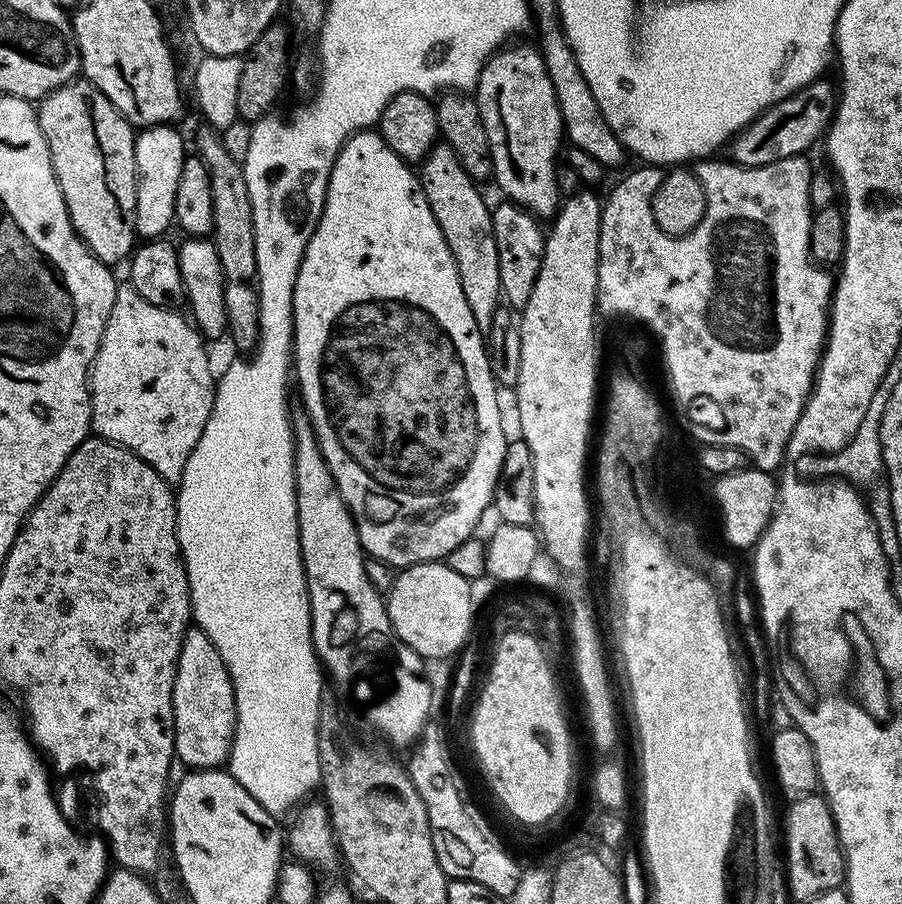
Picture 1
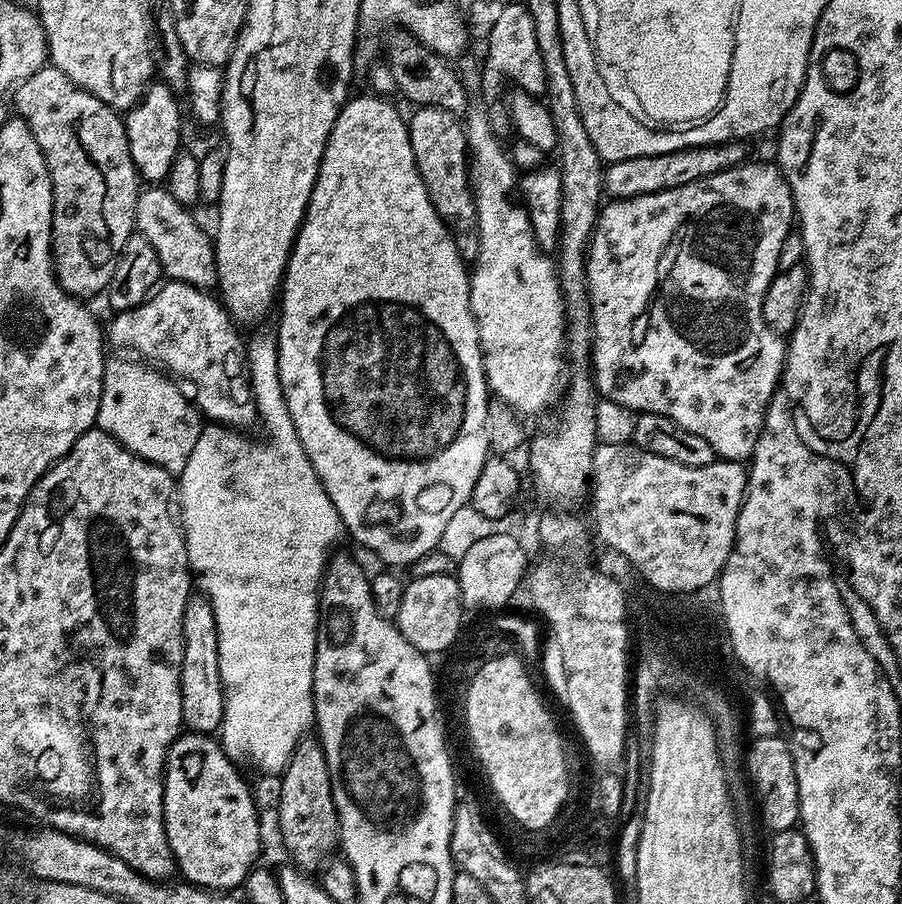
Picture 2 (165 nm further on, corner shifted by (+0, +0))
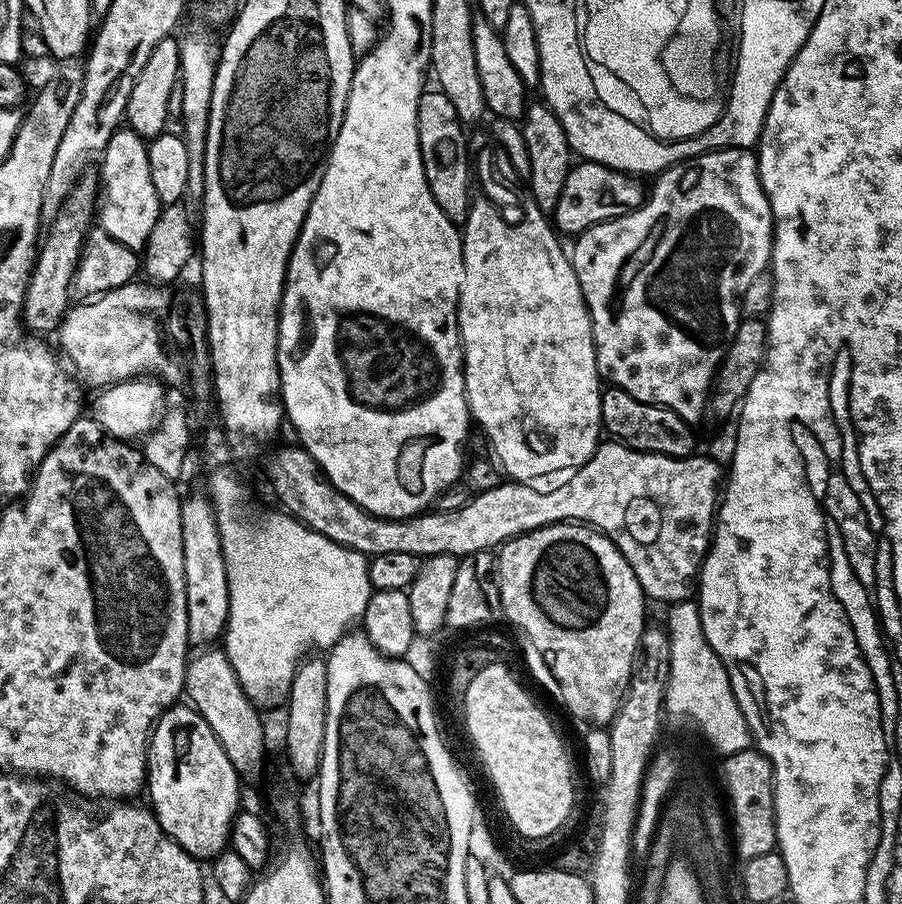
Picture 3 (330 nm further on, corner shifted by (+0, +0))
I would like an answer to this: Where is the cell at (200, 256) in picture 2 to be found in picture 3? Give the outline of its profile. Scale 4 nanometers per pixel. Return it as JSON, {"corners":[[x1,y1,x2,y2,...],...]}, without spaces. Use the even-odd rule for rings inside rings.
{"corners":[[121,126,110,138,98,161,98,227,122,246,143,249,162,209,154,182,150,178,150,158,145,137]]}

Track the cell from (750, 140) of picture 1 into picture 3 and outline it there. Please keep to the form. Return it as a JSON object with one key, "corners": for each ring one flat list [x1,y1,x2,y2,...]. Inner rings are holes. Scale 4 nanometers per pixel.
{"corners":[[593,160,573,163,572,169,566,174,566,182,562,185,562,194,558,194,558,204,550,214,557,233,579,234,588,228,593,228,595,224,633,212,646,199,646,184,644,188,640,180,643,179,639,175,619,172]]}

